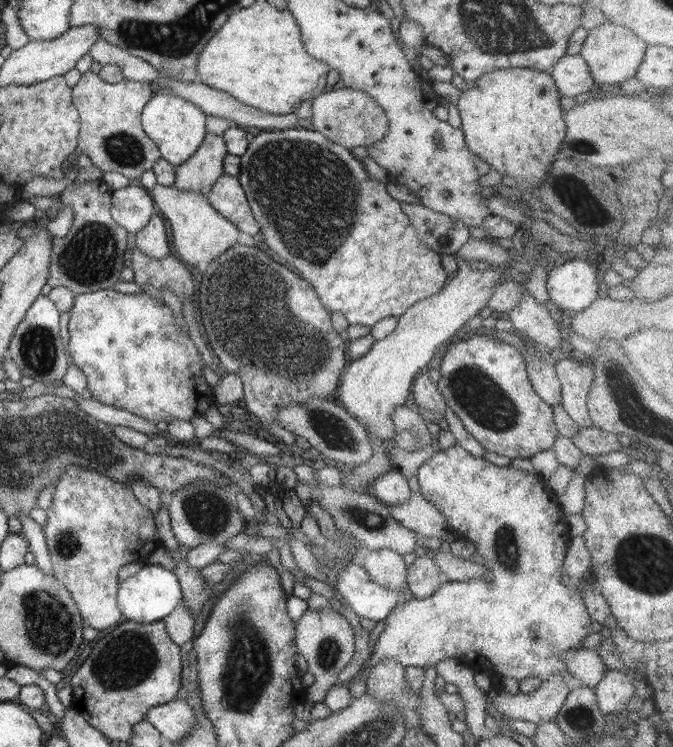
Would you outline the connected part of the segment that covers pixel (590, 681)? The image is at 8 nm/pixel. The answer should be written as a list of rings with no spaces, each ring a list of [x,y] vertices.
[[[564,649],[561,660],[565,662],[567,672],[571,677],[579,679],[582,684],[592,689],[603,679],[607,671],[595,650]]]

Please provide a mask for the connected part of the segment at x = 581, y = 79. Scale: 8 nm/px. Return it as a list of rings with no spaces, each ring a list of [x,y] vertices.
[[[579,54],[563,55],[552,67],[550,77],[561,97],[574,98],[590,91],[594,83],[588,66]]]

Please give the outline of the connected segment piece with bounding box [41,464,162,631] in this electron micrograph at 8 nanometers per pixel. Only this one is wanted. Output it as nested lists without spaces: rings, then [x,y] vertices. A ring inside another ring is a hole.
[[[74,464],[66,467],[64,474],[53,486],[55,492],[51,506],[45,510],[46,521],[41,528],[52,564],[52,576],[71,595],[83,625],[98,631],[107,626],[115,626],[121,620],[121,611],[116,604],[119,568],[129,563],[144,562],[152,552],[162,547],[153,513],[137,502],[126,485],[101,474],[79,469]]]

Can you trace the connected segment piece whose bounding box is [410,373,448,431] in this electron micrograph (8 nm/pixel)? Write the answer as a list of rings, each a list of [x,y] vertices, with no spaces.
[[[428,373],[417,375],[410,389],[411,402],[423,410],[435,414],[436,424],[440,430],[447,431],[448,425],[444,420],[445,401],[438,393],[435,383],[431,382]]]

